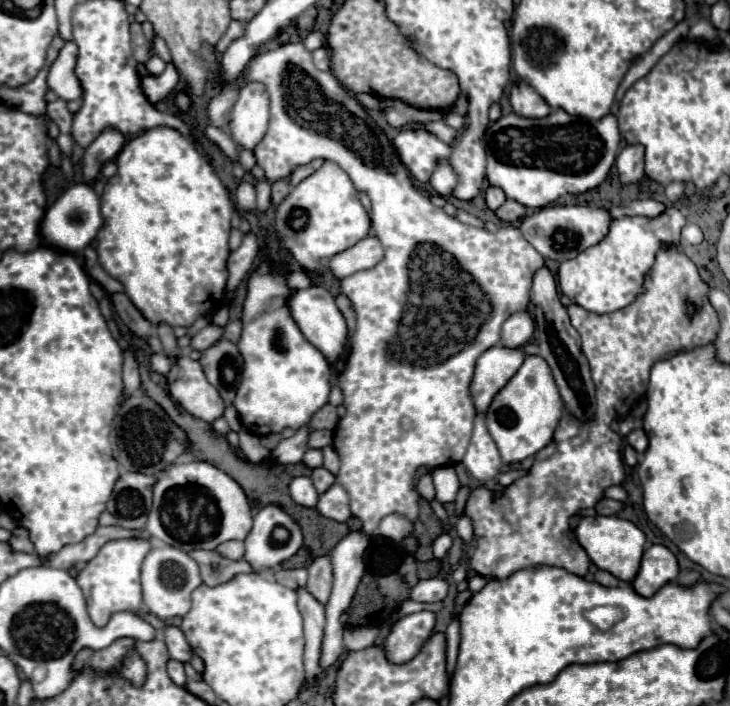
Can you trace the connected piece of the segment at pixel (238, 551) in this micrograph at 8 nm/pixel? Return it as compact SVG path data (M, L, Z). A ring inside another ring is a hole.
M226 541L226 543L218 545L216 551L222 553L224 557L228 557L228 559L238 561L238 559L244 557L244 543L242 541Z

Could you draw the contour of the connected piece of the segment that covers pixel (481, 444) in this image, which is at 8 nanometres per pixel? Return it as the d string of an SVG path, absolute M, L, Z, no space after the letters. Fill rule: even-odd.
M478 413L474 419L474 435L472 435L468 453L464 455L462 463L470 471L470 475L478 479L482 485L496 481L498 475L502 473L498 447L486 429L486 421L482 413Z

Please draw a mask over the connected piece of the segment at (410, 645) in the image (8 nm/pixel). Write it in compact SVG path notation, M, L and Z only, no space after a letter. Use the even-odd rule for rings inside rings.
M420 611L402 617L390 627L390 633L382 641L386 659L394 665L404 665L418 655L422 645L434 633L434 613Z

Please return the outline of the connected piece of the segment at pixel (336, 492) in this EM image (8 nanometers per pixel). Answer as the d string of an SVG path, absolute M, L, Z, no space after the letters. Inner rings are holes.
M334 483L328 491L324 491L318 499L316 509L334 521L348 521L350 519L350 507L348 507L348 493L344 487Z

